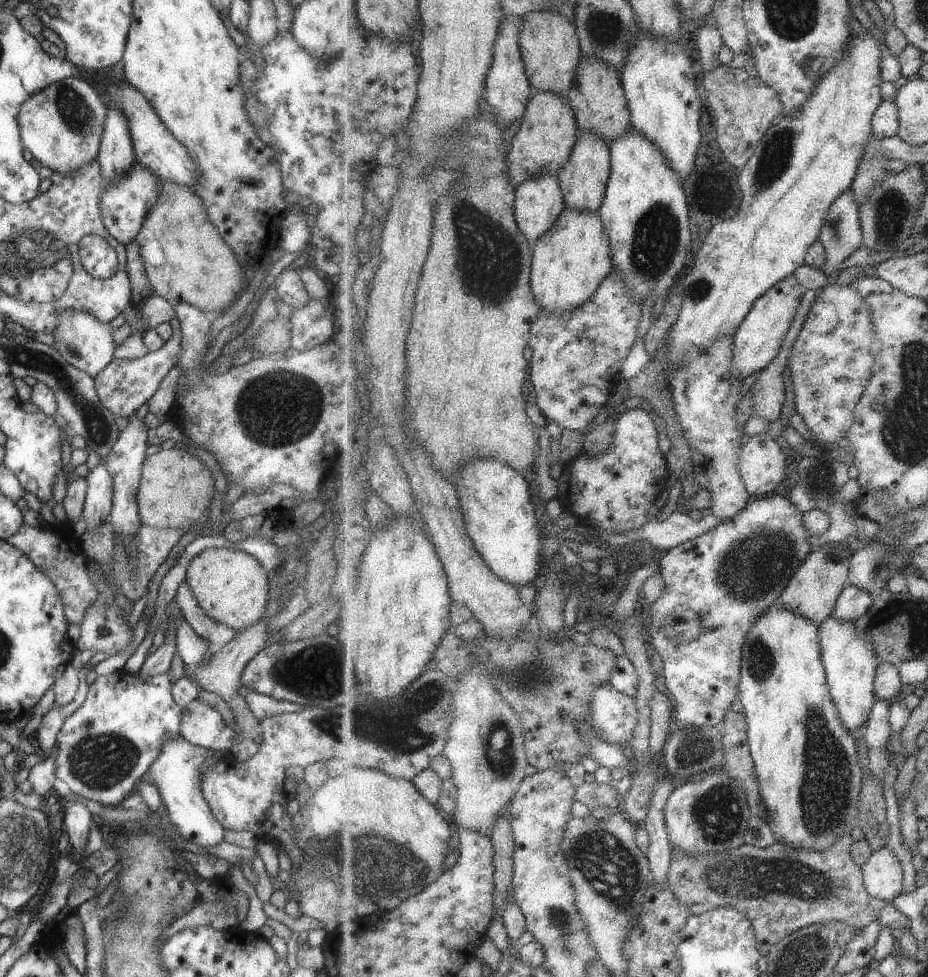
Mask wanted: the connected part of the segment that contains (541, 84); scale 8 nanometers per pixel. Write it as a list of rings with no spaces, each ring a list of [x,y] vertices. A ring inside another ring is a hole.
[[[551,7],[545,12],[530,12],[529,22],[523,15],[520,32],[520,47],[527,68],[528,79],[534,90],[556,92],[567,98],[576,79],[576,70],[582,55],[577,25],[561,14],[554,14]]]

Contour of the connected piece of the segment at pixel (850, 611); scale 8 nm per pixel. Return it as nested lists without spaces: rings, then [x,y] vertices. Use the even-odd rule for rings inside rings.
[[[855,585],[845,587],[836,604],[836,613],[833,617],[837,617],[842,621],[855,621],[866,614],[872,607],[874,597],[865,589]]]

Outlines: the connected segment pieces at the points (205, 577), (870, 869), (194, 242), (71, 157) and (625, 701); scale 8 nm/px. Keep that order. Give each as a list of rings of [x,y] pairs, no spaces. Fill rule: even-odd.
[[[234,548],[203,549],[191,557],[185,577],[184,581],[201,610],[219,624],[234,628],[237,632],[265,615],[268,601],[267,572],[249,553]]]
[[[890,849],[872,852],[862,870],[865,886],[874,897],[892,903],[904,893],[903,866]]]
[[[161,179],[158,186],[157,198],[145,213],[140,231],[134,238],[153,294],[163,298],[172,306],[179,302],[187,303],[205,314],[221,315],[243,292],[241,264],[237,262],[233,251],[218,235],[213,223],[206,218],[205,209],[194,191],[165,179]]]
[[[69,77],[49,84],[21,103],[17,115],[20,141],[41,166],[73,175],[96,160],[105,117],[106,106],[91,84]]]
[[[611,683],[602,685],[594,691],[591,724],[601,740],[616,747],[623,744],[619,748],[628,754],[637,726],[638,708],[636,698],[620,693]],[[624,744],[627,744],[626,749],[623,749]]]

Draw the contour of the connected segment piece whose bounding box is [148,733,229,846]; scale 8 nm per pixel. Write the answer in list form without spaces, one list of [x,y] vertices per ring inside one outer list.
[[[180,733],[165,737],[161,748],[149,765],[148,772],[156,783],[160,800],[165,804],[169,820],[177,826],[177,834],[181,834],[191,844],[213,846],[223,838],[222,826],[213,818],[211,809],[205,802],[200,791],[200,771],[216,763],[219,759],[229,756],[229,750],[211,750],[201,748],[185,740]]]

